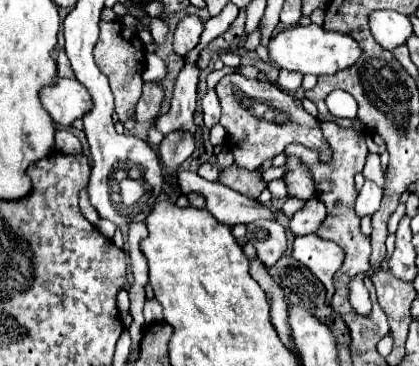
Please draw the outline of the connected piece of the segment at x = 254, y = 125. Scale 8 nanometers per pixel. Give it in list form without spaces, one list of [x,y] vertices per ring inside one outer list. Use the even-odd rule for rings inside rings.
[[[237,73],[225,75],[217,83],[217,95],[223,107],[221,125],[229,137],[229,149],[235,155],[237,167],[245,167],[249,171],[259,169],[263,163],[273,161],[289,143],[301,143],[321,155],[321,161],[329,159],[329,143],[325,143],[319,121],[305,113],[301,101],[293,95],[283,93],[275,85],[267,85],[263,81],[251,81]],[[267,109],[277,109],[279,113],[265,113]]]

